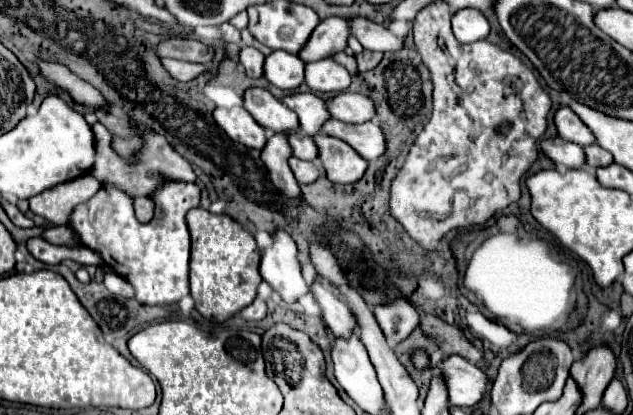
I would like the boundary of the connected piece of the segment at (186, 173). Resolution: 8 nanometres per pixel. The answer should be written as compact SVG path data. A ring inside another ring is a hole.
M95 123L93 125L93 133L95 133L95 139L97 139L97 161L95 161L93 169L91 169L91 173L99 181L109 181L109 183L113 183L117 187L123 187L127 193L133 193L135 197L153 193L161 181L169 179L195 181L195 173L193 173L191 165L177 151L171 149L171 145L165 141L165 137L157 135L155 131L153 133L147 131L143 135L143 147L139 149L137 157L133 159L133 165L131 163L125 163L125 159L121 159L121 155L115 153L115 149L111 147L113 133L105 125Z

